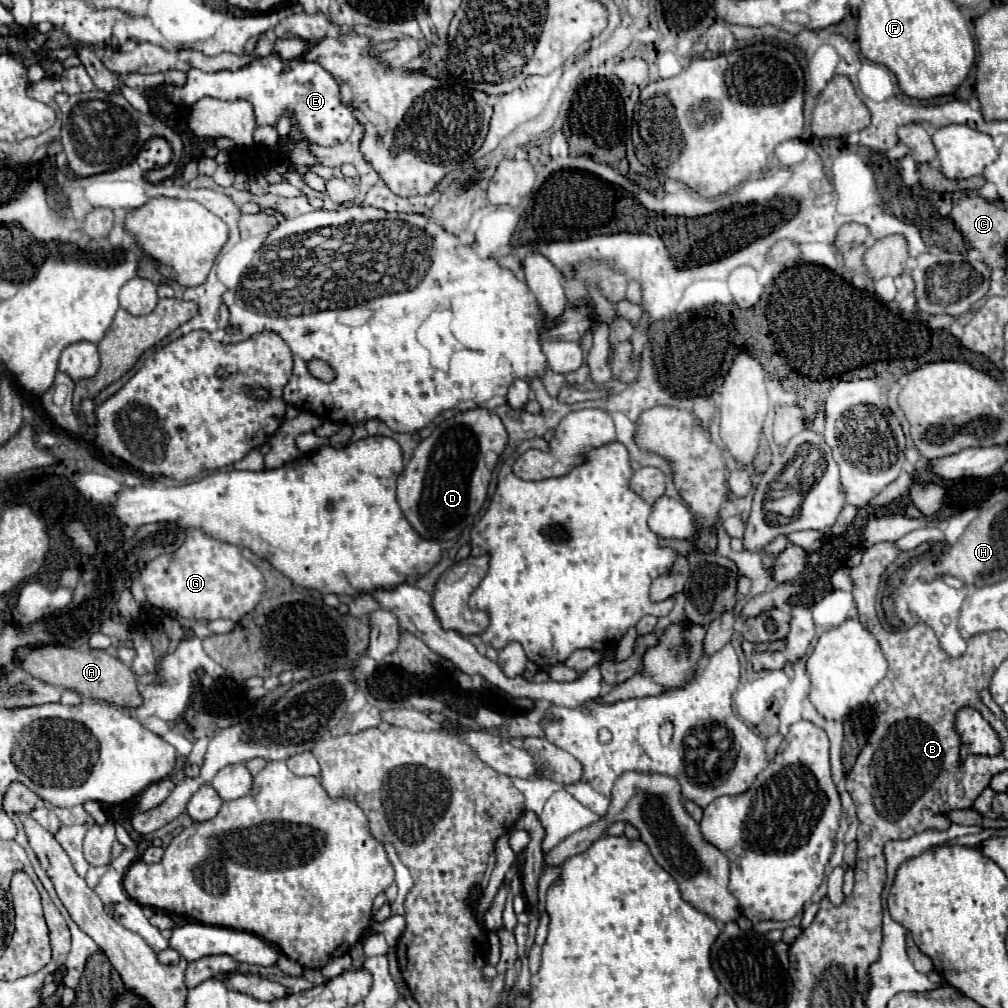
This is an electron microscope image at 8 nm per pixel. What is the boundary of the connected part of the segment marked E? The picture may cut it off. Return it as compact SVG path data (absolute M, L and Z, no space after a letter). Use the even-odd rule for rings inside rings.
M275 56L259 58L249 66L239 68L237 72L221 70L221 72L209 74L197 68L191 68L187 72L187 80L183 86L161 84L161 86L143 90L145 98L157 96L157 94L167 94L173 104L187 104L187 106L195 104L199 98L205 98L205 96L219 98L219 100L245 98L253 104L259 126L273 124L285 110L291 110L293 124L305 132L309 144L317 144L317 146L333 146L333 144L345 142L357 122L357 118L353 116L353 106L343 104L339 84L331 72L327 72L317 62L281 60Z

